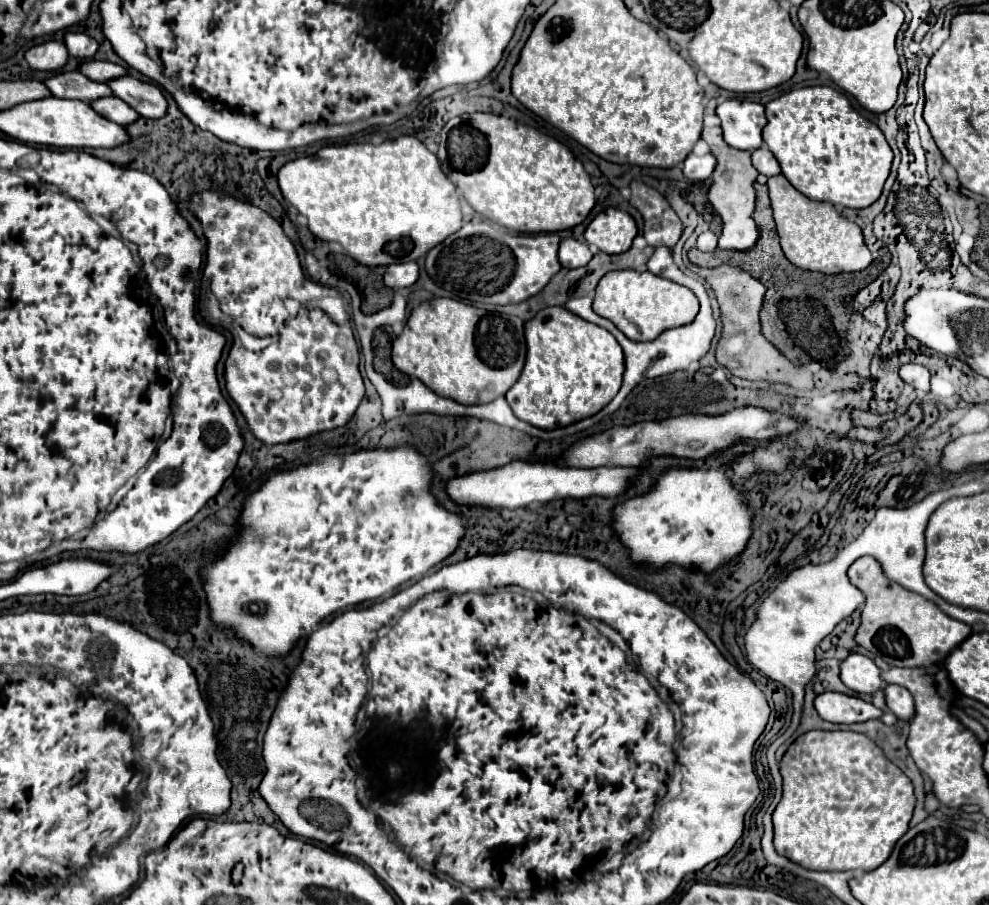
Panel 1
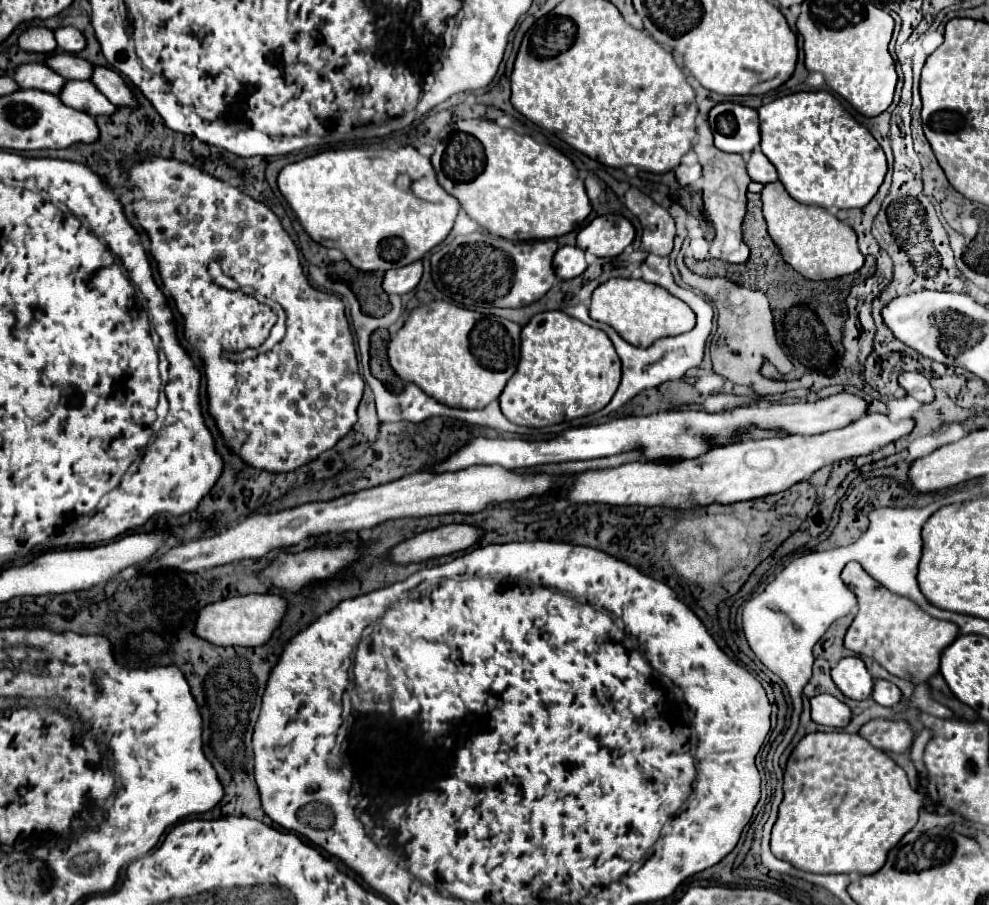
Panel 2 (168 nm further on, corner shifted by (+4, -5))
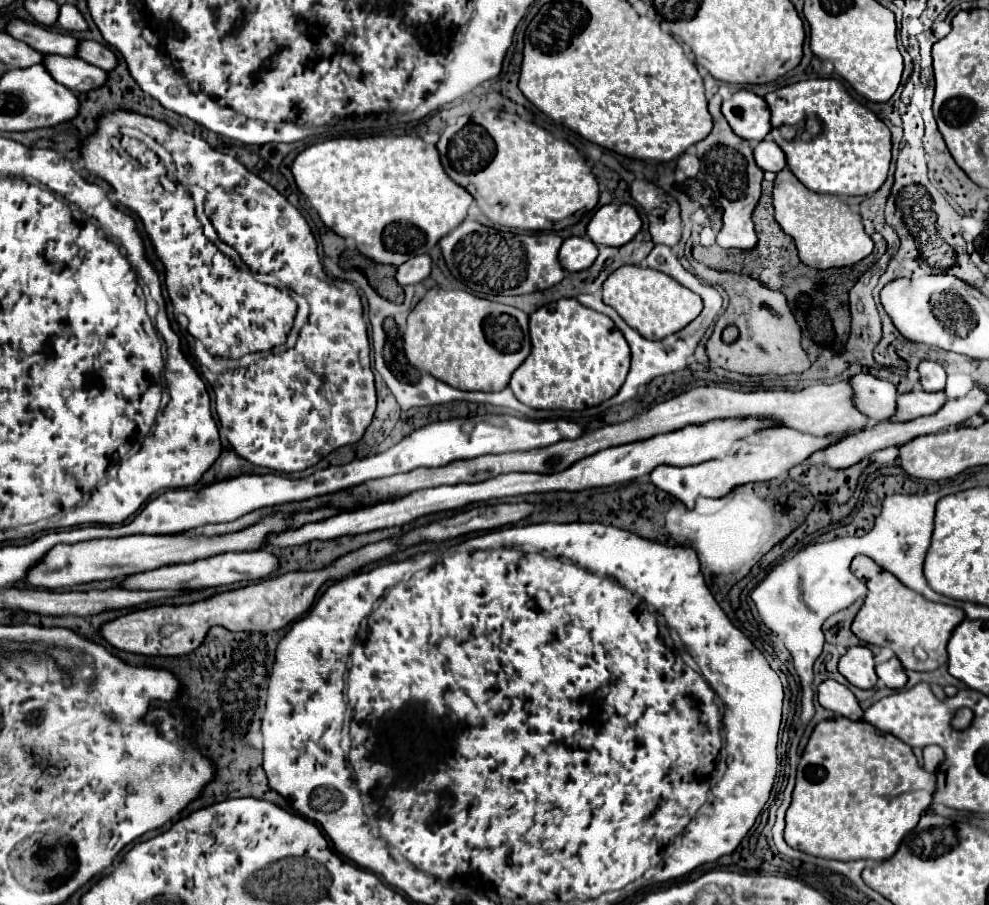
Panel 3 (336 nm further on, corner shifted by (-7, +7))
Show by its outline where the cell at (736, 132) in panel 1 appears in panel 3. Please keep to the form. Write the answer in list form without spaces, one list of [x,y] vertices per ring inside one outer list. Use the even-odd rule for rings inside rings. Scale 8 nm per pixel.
[[[749,90],[735,92],[723,102],[723,116],[737,136],[749,142],[761,142],[769,134],[769,108],[765,100]]]

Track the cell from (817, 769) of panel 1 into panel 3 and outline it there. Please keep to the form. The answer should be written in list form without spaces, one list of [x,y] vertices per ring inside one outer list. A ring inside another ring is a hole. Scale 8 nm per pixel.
[[[847,718],[823,720],[815,726],[797,768],[797,784],[793,802],[787,810],[785,842],[805,854],[831,860],[887,860],[891,858],[903,836],[909,834],[921,814],[929,810],[935,792],[935,774],[917,764],[909,744],[893,734],[881,732],[869,722],[853,722]]]

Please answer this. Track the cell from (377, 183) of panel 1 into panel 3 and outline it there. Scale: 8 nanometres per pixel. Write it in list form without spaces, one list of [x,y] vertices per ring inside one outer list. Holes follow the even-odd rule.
[[[367,136],[333,138],[305,148],[291,164],[301,194],[319,212],[325,226],[343,238],[353,238],[363,256],[379,264],[401,266],[405,260],[429,250],[467,216],[473,196],[449,180],[441,168],[437,148],[417,136]]]

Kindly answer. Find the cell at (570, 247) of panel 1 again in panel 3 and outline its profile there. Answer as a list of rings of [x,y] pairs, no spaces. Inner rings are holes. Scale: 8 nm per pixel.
[[[571,236],[563,242],[563,246],[559,250],[559,262],[561,262],[563,270],[567,270],[567,272],[581,272],[595,262],[597,254],[599,252],[589,238]]]

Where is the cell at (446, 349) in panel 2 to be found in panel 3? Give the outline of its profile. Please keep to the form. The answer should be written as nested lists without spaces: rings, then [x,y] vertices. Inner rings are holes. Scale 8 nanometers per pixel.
[[[429,290],[421,302],[411,310],[407,318],[407,330],[403,334],[403,348],[407,360],[417,368],[425,370],[437,380],[461,388],[461,390],[483,390],[495,392],[509,384],[511,374],[529,356],[529,316],[513,306],[477,298],[463,290]]]

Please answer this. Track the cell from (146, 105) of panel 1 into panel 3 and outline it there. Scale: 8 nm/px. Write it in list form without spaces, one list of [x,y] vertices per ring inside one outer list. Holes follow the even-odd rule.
[[[79,40],[77,58],[85,60],[85,62],[89,62],[93,66],[99,66],[105,72],[109,72],[111,68],[117,66],[115,54],[107,46],[103,46],[103,44],[95,42],[95,40]]]

